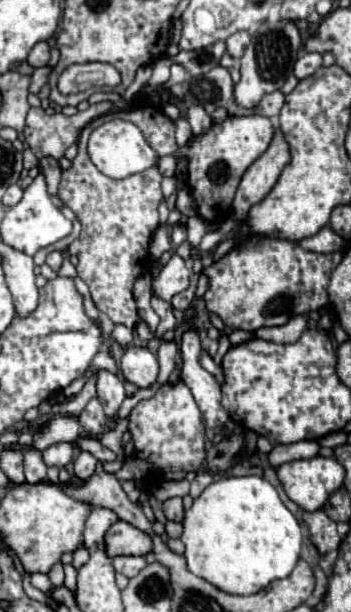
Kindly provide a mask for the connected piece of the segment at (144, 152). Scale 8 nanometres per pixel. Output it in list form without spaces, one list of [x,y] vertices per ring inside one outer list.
[[[114,119],[114,121],[106,121],[100,127],[96,127],[88,139],[88,155],[92,159],[92,163],[108,177],[114,179],[124,179],[128,175],[140,173],[152,165],[158,163],[156,153],[150,149],[150,145],[146,143],[142,131],[130,123],[130,121],[122,121],[122,119]]]

